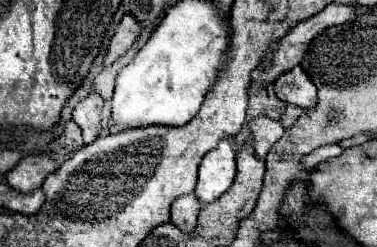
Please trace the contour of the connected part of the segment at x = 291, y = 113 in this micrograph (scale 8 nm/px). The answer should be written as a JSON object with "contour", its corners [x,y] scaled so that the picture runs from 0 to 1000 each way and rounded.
{"contour":[[[759,425],[753,433],[753,449],[748,449],[748,466],[743,466],[743,498],[748,498],[748,514],[753,522],[764,522],[790,474],[801,474],[812,457],[812,441],[801,441],[801,433],[785,433],[785,425]]]}

